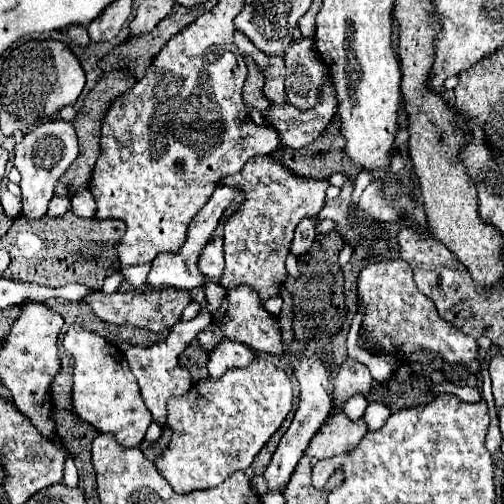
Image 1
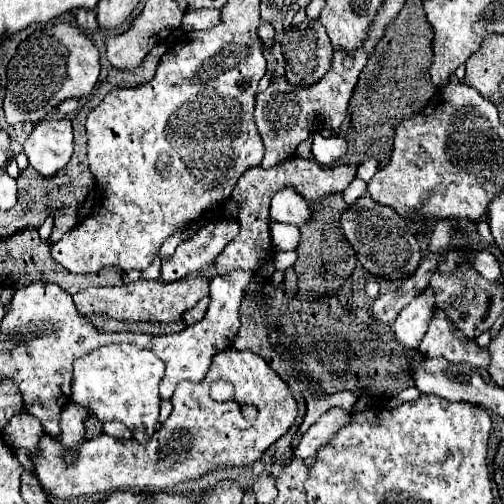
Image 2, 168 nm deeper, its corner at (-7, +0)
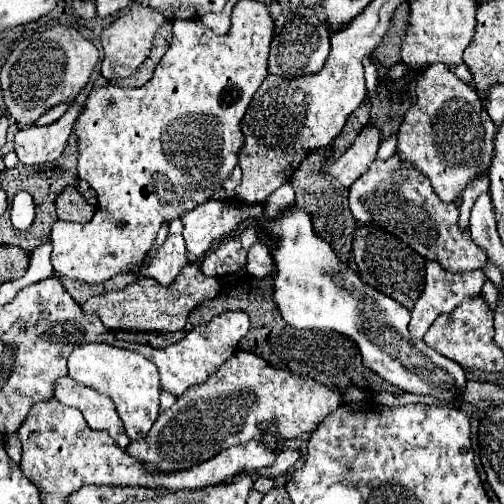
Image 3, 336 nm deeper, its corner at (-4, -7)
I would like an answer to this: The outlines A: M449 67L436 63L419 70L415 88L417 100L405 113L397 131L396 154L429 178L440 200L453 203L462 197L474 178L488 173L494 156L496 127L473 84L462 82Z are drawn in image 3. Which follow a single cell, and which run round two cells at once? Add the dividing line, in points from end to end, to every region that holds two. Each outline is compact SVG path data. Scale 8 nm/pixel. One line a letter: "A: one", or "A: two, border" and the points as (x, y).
A: one

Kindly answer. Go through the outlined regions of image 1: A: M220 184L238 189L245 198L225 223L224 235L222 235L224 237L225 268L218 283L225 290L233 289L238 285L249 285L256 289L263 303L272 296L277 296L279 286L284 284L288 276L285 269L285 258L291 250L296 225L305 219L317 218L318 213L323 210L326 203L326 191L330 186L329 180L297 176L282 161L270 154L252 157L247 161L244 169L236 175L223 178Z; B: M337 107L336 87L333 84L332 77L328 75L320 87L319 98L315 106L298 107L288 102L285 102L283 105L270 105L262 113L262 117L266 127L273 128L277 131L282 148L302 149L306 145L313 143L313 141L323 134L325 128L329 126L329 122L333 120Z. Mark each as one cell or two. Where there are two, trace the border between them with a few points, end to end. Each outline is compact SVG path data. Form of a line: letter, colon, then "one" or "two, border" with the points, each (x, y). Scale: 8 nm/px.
A: one
B: one

